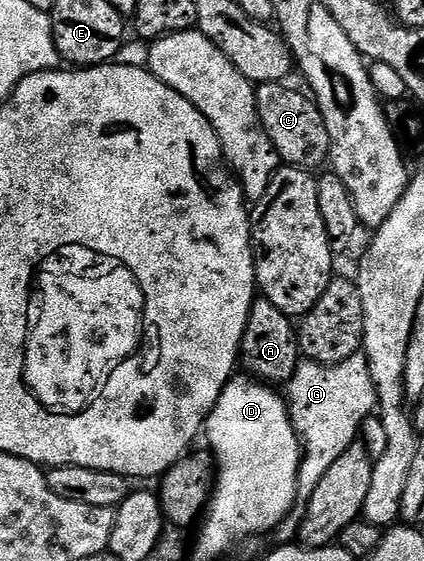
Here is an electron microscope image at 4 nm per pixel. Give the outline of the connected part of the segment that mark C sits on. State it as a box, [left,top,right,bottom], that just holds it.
[256,82,332,171]

